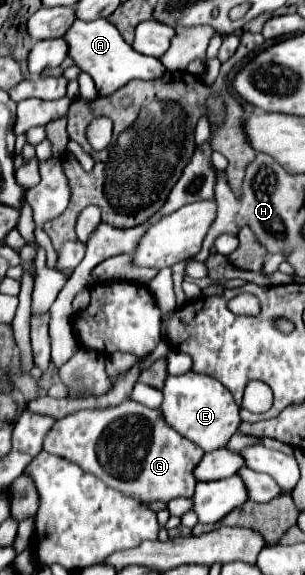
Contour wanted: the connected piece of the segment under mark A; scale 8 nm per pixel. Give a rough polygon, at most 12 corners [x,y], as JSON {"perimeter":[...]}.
{"perimeter":[[106,18],[75,21],[69,57],[101,95],[131,79],[159,79]]}

